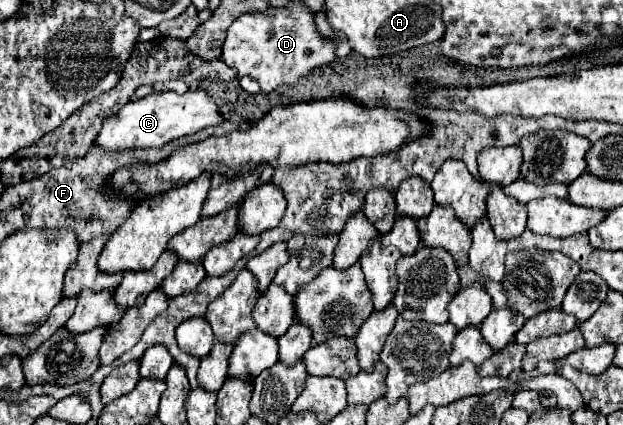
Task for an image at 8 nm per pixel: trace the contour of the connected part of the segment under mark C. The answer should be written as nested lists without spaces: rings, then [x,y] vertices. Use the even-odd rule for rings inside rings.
[[[188,90],[186,94],[176,92],[160,92],[148,94],[142,100],[132,100],[120,108],[116,116],[104,120],[102,130],[96,138],[96,144],[108,150],[124,150],[124,148],[160,148],[170,140],[176,140],[186,134],[196,134],[206,126],[216,126],[224,122],[218,104],[206,94],[206,90]]]

